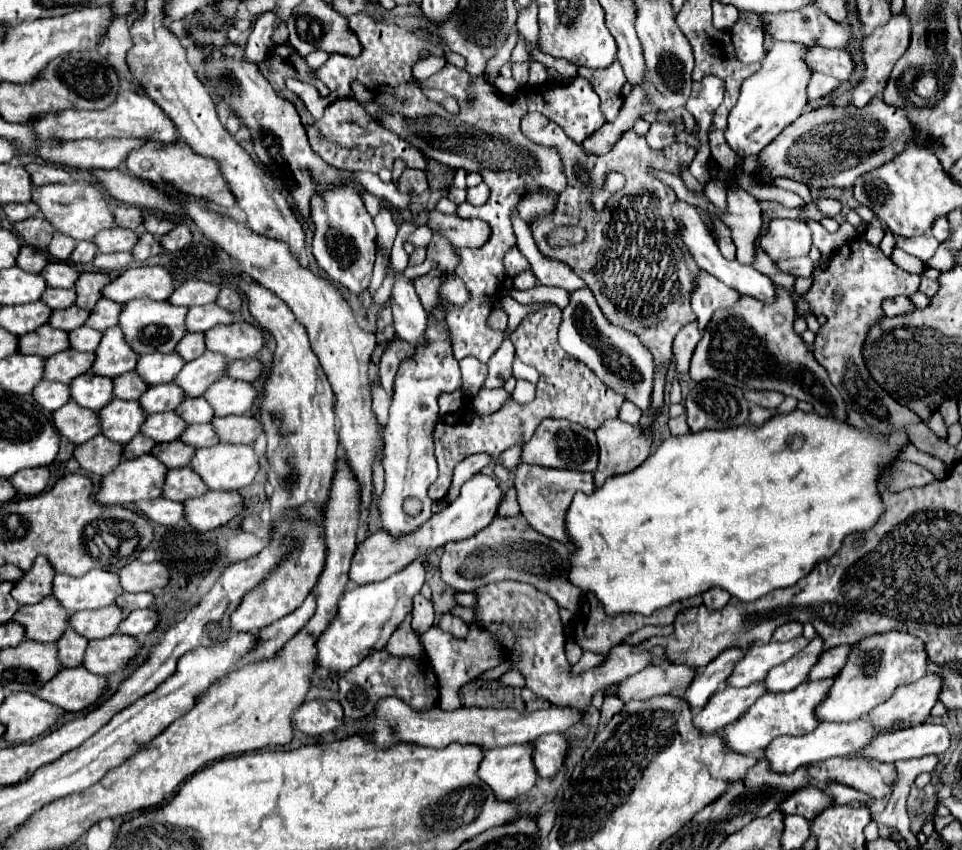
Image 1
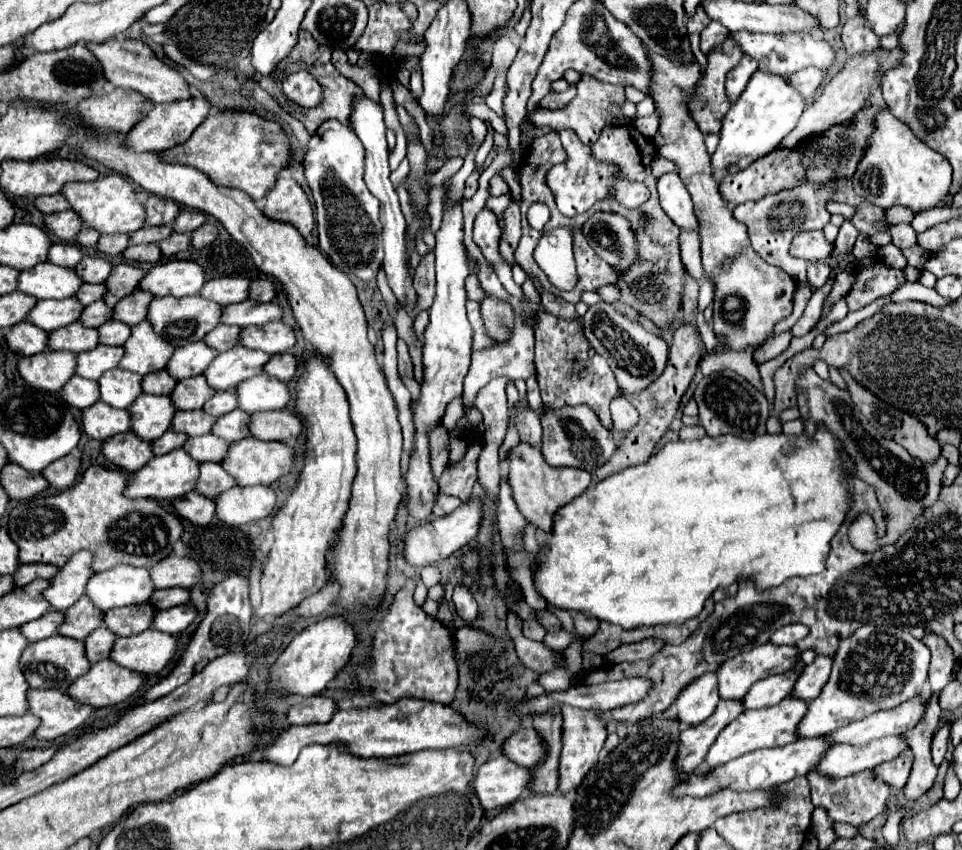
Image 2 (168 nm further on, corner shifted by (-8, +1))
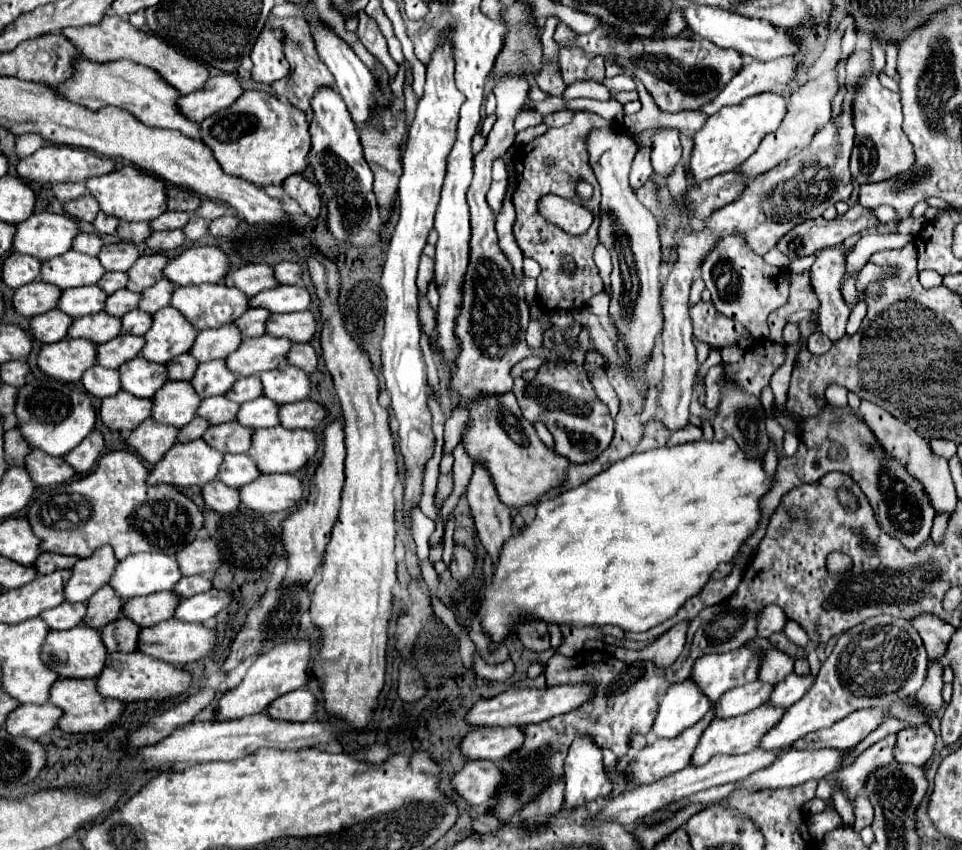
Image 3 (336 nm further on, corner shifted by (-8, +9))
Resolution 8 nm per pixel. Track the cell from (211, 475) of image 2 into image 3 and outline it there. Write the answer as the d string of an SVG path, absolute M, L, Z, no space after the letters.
M226 455L218 479L224 481L230 487L240 489L244 483L256 481L260 477L260 469L254 465L254 461L248 455Z

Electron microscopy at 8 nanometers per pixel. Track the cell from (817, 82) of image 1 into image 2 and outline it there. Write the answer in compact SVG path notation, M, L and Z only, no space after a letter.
M808 67L808 69L802 69L802 71L794 73L794 75L790 75L790 81L804 95L804 99L810 99L816 93L816 89L822 85L824 75L826 75L824 71Z

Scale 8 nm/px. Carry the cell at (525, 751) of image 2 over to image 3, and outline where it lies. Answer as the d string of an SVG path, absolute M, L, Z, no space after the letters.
M484 727L472 729L460 741L460 753L464 761L500 761L516 751L524 743L520 727Z

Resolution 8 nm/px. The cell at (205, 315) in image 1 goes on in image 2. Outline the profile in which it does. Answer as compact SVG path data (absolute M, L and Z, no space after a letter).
M242 301L232 303L224 307L224 313L220 315L220 321L224 325L264 325L268 321L278 321L282 317L282 309L274 303L256 303L256 301Z

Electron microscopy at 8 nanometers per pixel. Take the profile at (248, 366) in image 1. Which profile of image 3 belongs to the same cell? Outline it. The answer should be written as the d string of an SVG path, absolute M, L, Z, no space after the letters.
M294 343L288 353L288 361L306 373L312 373L318 367L318 353L310 343Z

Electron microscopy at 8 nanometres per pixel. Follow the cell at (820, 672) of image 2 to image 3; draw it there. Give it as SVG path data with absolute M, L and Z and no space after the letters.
M792 673L782 683L778 683L774 687L772 697L768 699L768 705L780 707L780 709L788 709L790 705L794 705L796 701L802 699L802 695L810 689L812 683L814 683L812 677L800 677L796 673Z

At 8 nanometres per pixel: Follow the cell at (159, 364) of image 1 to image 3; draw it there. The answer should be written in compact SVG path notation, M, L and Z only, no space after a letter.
M222 325L220 329L206 329L204 333L198 333L190 353L200 361L214 361L224 359L228 353L236 351L240 347L240 341L244 341L244 335L240 329L232 325Z

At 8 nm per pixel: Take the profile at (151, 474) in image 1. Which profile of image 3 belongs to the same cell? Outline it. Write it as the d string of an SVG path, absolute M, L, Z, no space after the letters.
M204 439L176 443L162 461L154 465L148 485L168 483L174 487L202 487L216 479L224 453L210 447Z

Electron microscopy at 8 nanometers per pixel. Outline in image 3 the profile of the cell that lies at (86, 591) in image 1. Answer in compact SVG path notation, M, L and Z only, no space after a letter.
M136 553L118 563L110 585L122 599L170 591L182 579L174 557L162 553Z

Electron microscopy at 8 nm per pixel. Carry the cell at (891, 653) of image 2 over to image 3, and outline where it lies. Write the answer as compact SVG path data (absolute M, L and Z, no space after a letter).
M888 615L872 617L840 635L832 655L822 663L812 689L784 711L784 717L764 735L758 747L780 751L782 747L790 747L796 739L834 725L858 709L886 707L896 699L916 695L924 683L926 667L924 643L908 621Z

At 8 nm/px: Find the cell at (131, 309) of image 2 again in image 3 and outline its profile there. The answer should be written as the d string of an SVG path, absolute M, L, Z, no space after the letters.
M168 279L158 281L156 285L152 285L150 289L142 291L142 301L140 301L140 309L148 311L148 313L156 313L162 307L170 305L170 297L172 297L172 289L176 289L176 285Z

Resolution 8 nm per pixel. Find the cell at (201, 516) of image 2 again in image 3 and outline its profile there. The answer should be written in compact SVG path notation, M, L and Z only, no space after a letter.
M218 479L212 481L212 483L208 483L208 485L204 485L202 493L204 493L206 507L212 509L212 511L216 511L216 513L232 513L240 505L238 489L232 489L232 487L224 485Z

